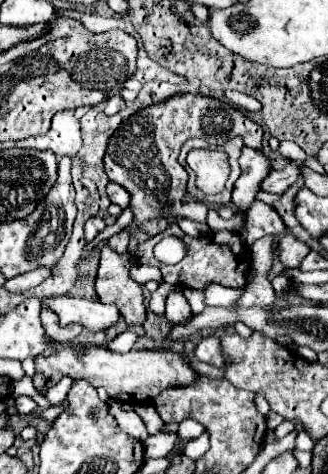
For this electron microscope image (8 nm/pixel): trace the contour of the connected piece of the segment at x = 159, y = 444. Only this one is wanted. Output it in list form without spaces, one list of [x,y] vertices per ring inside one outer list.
[[[157,433],[151,435],[145,445],[145,457],[167,457],[175,445],[177,433]]]

